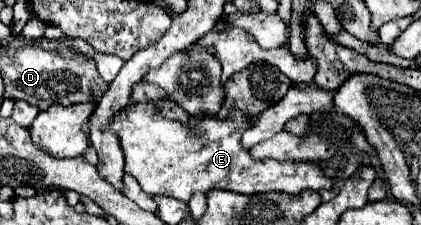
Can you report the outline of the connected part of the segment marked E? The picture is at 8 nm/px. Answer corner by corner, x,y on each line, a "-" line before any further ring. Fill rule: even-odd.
136,103
114,115
110,131
120,139
126,159
124,171
132,175
148,195
168,195
180,201
190,201
194,193
208,193
212,189
226,189
244,195
268,191
298,195
304,189
320,191
332,187
330,179
324,177
316,163
280,163
272,159
254,161
240,145
240,137
248,123
250,119
242,113
234,113
224,121
194,115
190,125
200,127
200,137
196,137
182,123
164,119
152,103

